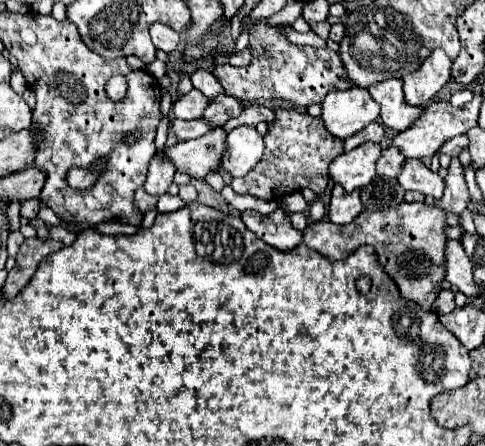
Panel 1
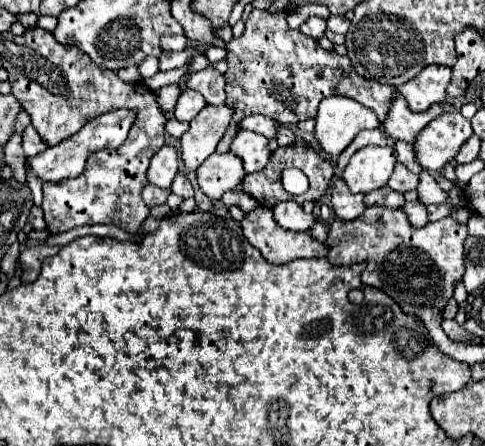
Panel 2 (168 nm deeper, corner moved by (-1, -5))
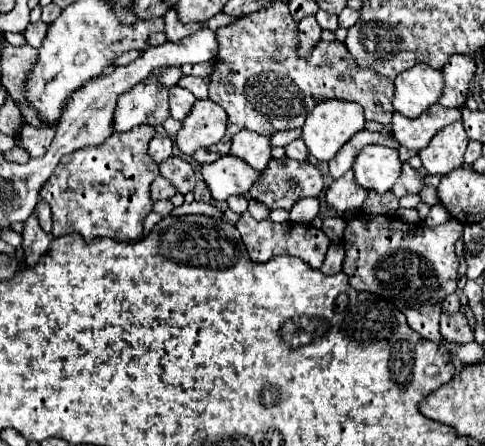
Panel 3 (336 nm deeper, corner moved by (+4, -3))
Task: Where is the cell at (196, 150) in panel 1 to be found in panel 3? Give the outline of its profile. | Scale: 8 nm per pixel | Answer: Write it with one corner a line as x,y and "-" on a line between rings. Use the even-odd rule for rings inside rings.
224,155
214,163
202,163
200,169
202,179
216,201
226,201
230,195
248,193
260,175
248,163
242,163
242,159
232,155

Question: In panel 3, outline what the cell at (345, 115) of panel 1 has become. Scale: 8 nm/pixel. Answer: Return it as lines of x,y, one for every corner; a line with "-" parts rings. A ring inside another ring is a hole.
332,99
332,101
322,101
318,103
310,115
306,117
306,123
302,127
302,139
308,147
308,153
318,159
318,161
330,161
338,149
354,135
358,133
360,129
364,129
364,109
358,105
358,103
352,103
352,101
338,101
338,99

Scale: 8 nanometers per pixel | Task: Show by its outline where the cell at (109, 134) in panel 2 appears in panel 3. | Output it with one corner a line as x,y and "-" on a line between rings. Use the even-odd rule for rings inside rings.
172,67
170,71
158,71
158,75
150,75
146,83
134,87
118,99
112,129
114,131
130,131
136,125
162,125
168,117
168,91
178,85
182,77
180,67

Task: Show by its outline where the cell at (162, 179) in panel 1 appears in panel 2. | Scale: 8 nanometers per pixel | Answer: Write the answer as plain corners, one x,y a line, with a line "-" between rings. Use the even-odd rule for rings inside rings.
163,145
151,159
151,167
149,167
149,183
161,187
161,189
169,189
175,175
179,171
179,157
173,145

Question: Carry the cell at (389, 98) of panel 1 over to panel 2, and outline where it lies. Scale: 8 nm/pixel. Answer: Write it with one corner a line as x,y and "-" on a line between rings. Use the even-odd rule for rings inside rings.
397,93
391,103
391,109
387,113
387,119
383,123
383,129
393,139
415,143
419,131
423,131
443,111
445,109
441,105
431,105
431,109
415,115
415,113
411,113
411,109
407,109
407,101

